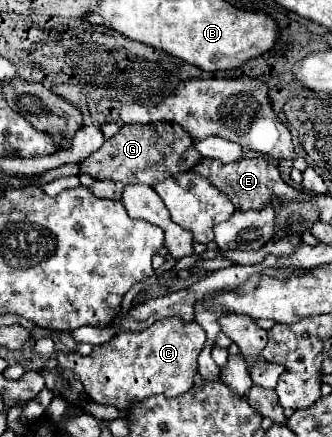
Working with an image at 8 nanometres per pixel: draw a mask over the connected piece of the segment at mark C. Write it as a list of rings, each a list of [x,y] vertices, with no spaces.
[[[167,317],[167,319],[155,321],[145,331],[117,333],[111,341],[93,347],[93,351],[87,357],[83,357],[79,353],[69,353],[69,355],[57,353],[53,349],[53,341],[49,337],[39,339],[35,343],[35,353],[41,357],[57,355],[59,369],[73,369],[81,377],[81,381],[85,385],[85,393],[91,401],[101,403],[101,405],[113,405],[117,409],[127,409],[131,403],[141,401],[141,399],[151,397],[151,395],[157,395],[157,393],[167,395],[167,397],[177,397],[177,395],[187,393],[193,387],[193,373],[197,367],[197,355],[201,353],[203,345],[205,345],[205,331],[201,329],[201,325],[187,323],[187,321],[177,319],[177,317]]]

